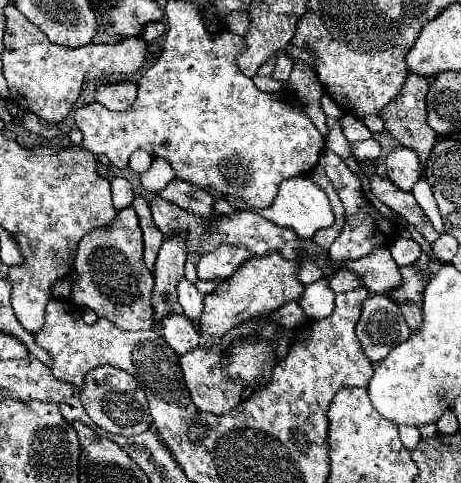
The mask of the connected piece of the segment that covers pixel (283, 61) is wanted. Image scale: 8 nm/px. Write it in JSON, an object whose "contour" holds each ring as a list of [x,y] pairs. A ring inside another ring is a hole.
{"contour":[[[279,52],[277,54],[277,64],[275,64],[275,70],[273,70],[271,76],[275,76],[277,82],[287,82],[287,78],[291,74],[291,68],[293,68],[293,60],[285,52]]]}

